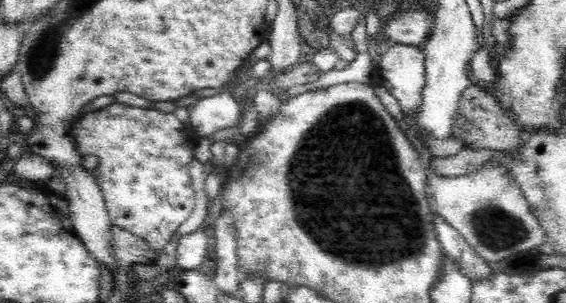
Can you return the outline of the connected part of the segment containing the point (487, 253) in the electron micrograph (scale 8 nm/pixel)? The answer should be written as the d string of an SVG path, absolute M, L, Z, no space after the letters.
M488 160L479 170L446 177L427 174L431 210L449 223L468 245L488 263L540 247L549 241L542 224L530 211L528 200L512 178L508 168L496 160Z

